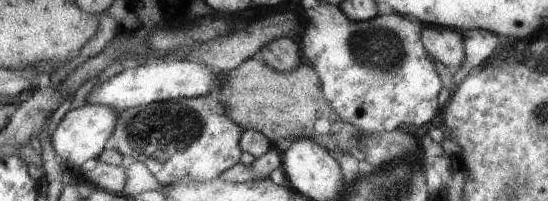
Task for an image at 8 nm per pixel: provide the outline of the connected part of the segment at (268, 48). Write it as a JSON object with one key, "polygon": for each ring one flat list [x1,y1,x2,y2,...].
{"polygon":[[275,39,263,45,260,51,266,64,281,73,291,72,304,62,298,40]]}

